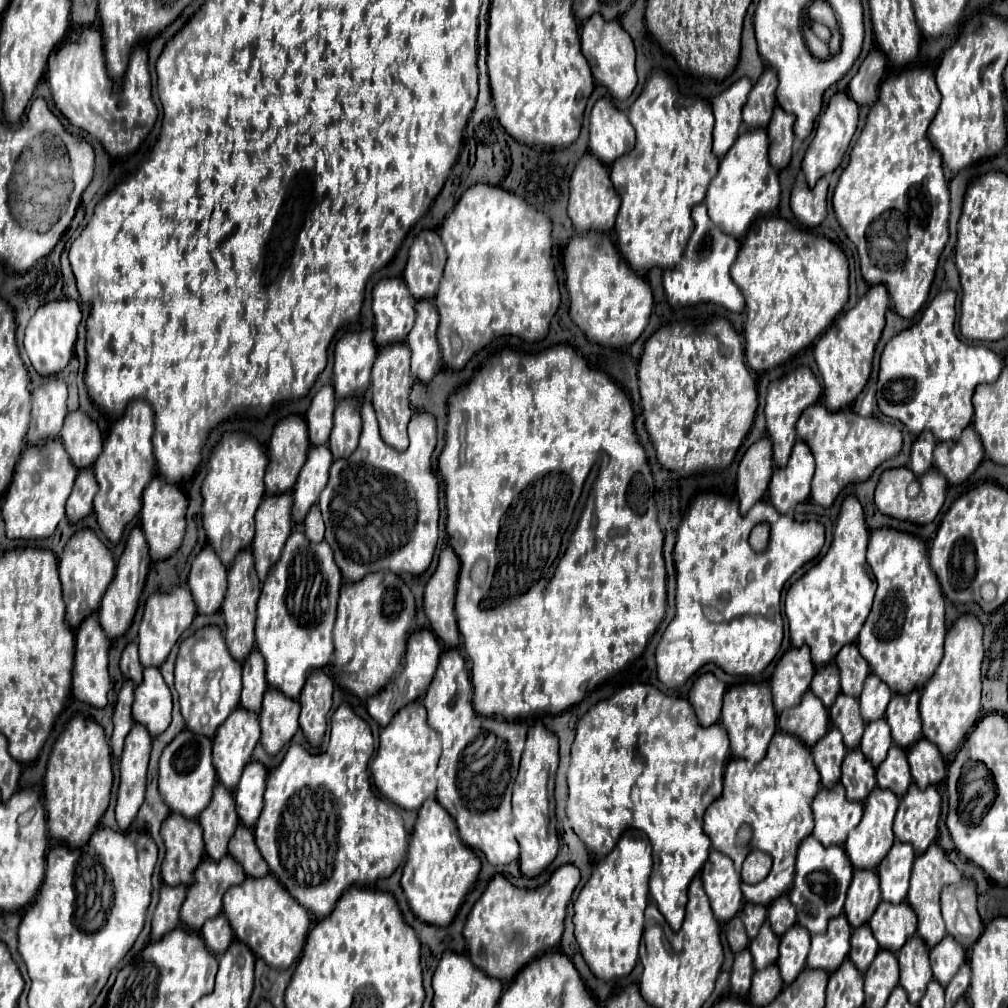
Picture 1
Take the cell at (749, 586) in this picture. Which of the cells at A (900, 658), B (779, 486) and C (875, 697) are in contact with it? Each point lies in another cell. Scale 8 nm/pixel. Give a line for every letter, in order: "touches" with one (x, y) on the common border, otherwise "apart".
A: apart
B: touches (775, 508)
C: apart

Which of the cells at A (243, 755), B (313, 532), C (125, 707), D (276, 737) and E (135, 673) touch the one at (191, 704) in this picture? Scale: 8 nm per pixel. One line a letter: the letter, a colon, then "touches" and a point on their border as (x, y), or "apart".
A: touches (223, 722)
B: apart
C: apart
D: apart
E: apart

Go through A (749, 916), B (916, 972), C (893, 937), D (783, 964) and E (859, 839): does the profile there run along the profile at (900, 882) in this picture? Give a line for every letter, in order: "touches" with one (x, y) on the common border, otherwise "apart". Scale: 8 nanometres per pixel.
A: apart
B: apart
C: touches (893, 903)
D: apart
E: touches (885, 855)

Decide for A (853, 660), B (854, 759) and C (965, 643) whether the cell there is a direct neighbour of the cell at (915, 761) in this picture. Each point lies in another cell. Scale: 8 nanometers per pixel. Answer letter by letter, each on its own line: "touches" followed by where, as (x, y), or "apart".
A: apart
B: apart
C: touches (936, 747)

